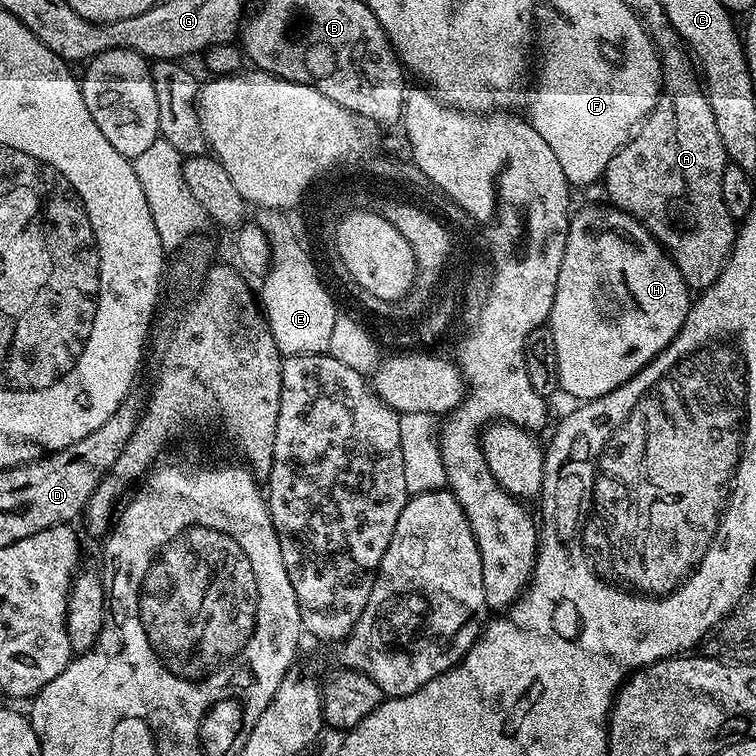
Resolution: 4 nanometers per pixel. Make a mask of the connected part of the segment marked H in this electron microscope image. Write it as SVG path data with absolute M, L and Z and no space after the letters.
M605 206L605 208L584 208L580 213L573 215L568 222L566 234L566 250L562 254L562 270L558 270L558 290L554 290L554 306L548 316L547 327L554 334L554 350L558 354L558 378L560 388L568 391L576 402L602 398L602 394L610 394L618 386L622 386L634 374L646 367L682 330L682 322L686 322L690 307L690 289L688 283L682 278L678 266L672 261L671 256L664 251L664 247L651 236L644 224L638 223L630 214L620 208Z

